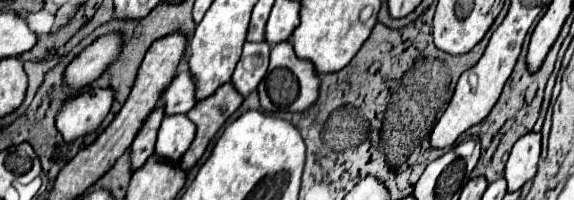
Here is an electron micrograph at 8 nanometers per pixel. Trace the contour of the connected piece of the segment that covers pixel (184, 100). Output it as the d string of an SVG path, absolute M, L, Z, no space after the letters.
M180 71L162 93L166 115L188 113L196 105L196 81L190 71Z

